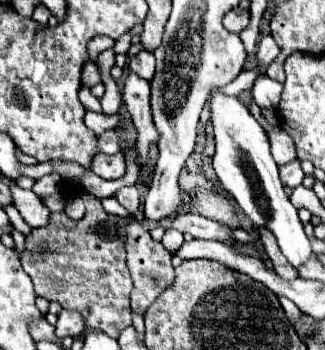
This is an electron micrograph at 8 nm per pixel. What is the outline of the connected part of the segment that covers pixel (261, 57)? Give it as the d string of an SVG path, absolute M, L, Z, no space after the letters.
M271 35L265 36L261 42L259 42L259 50L257 50L257 60L259 60L259 68L261 68L261 74L265 74L265 68L269 66L271 60L275 60L279 56L281 48L277 46L277 42L273 40Z

